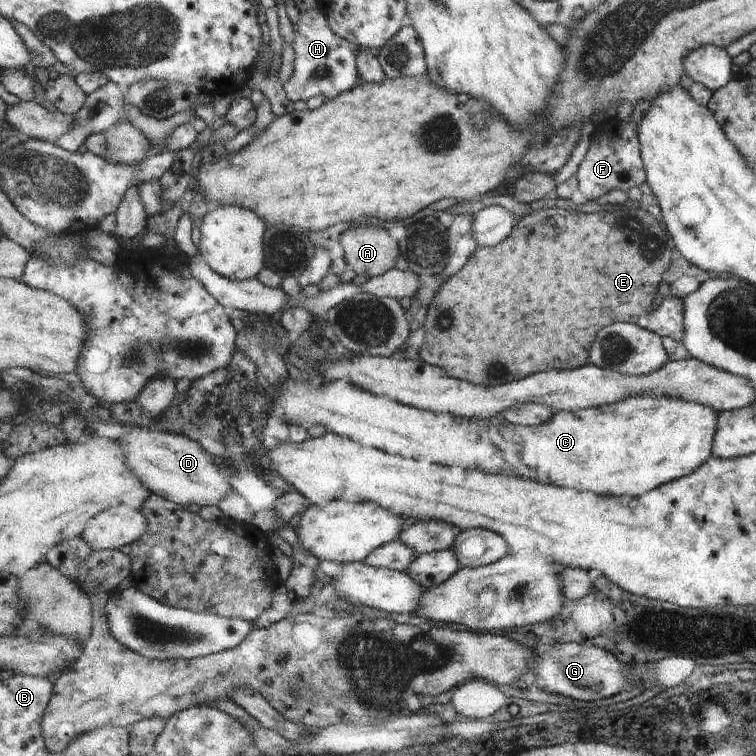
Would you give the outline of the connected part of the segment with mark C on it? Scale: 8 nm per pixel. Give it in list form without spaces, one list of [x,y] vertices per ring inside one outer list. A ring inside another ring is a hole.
[[[640,395],[598,409],[555,412],[549,421],[530,428],[530,436],[524,441],[524,456],[516,452],[516,458],[524,458],[524,467],[519,466],[523,479],[590,491],[597,495],[628,494],[638,498],[652,489],[694,473],[711,457],[717,428],[718,413],[712,407],[674,397]]]

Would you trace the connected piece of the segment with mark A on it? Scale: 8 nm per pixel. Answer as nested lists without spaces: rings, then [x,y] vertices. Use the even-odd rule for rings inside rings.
[[[356,224],[341,234],[340,242],[347,266],[356,274],[378,277],[397,265],[398,244],[386,229]]]

